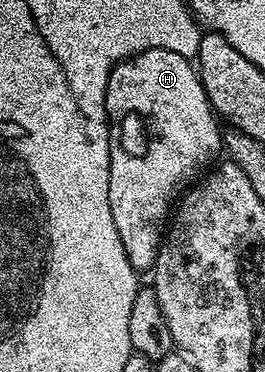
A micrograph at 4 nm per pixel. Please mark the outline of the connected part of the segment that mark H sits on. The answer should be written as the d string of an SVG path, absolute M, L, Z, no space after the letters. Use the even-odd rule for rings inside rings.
M149 49L118 63L109 73L105 105L111 128L109 209L113 209L113 223L117 225L117 233L121 233L121 243L136 272L150 272L177 200L220 158L221 123L211 110L196 64L169 49Z

